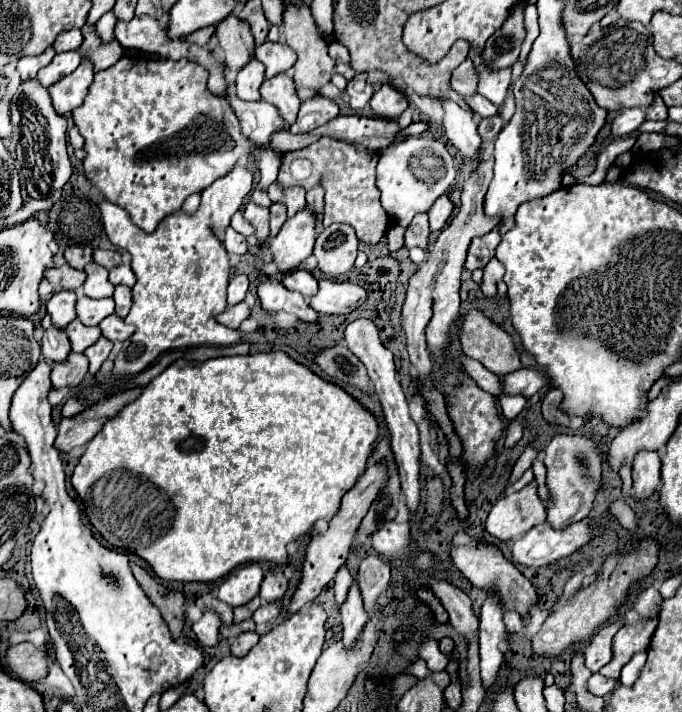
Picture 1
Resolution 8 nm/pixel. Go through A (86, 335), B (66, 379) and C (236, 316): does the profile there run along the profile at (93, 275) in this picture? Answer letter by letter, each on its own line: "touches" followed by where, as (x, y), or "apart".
A: apart
B: apart
C: apart

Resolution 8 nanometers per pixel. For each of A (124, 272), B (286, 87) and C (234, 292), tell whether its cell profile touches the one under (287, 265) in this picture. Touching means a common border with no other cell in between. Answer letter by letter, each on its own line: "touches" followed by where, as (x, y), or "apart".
A: apart
B: apart
C: apart

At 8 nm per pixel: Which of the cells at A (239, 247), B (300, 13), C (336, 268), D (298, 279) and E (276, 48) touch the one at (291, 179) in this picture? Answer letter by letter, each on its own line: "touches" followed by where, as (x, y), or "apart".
A: apart
B: apart
C: touches (345, 223)
D: apart
E: apart

